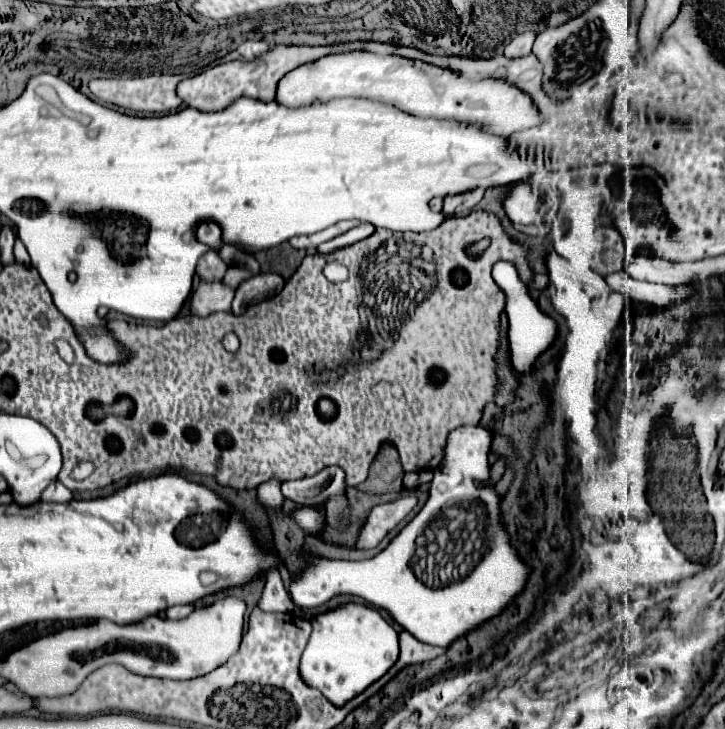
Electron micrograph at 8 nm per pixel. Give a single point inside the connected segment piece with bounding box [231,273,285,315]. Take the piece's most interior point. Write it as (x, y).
(265, 284)

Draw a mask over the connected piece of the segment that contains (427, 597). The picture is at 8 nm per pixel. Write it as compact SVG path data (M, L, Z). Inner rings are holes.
M462 426L452 431L447 438L439 473L433 473L427 503L387 545L387 549L369 561L305 559L305 567L291 577L289 593L293 601L303 609L313 609L335 595L357 595L371 605L387 609L393 619L419 641L443 647L449 647L457 637L499 615L525 587L531 569L517 557L511 539L503 529L499 495L493 491L493 485L477 487L477 483L485 483L490 477L492 441L493 434L483 427ZM449 507L455 507L457 529L453 531L453 537L451 523L447 527L445 543L453 543L451 549L419 547L421 535L425 535L429 523Z

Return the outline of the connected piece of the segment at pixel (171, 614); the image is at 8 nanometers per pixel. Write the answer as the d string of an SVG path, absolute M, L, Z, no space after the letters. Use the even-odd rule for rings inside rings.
M173 605L173 607L165 609L165 615L169 619L183 619L183 617L187 617L187 613L191 613L191 609L193 609L193 605Z

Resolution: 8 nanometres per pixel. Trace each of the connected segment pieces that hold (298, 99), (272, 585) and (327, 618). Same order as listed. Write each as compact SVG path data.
M361 51L323 57L293 69L279 81L275 101L283 107L295 109L313 103L327 103L337 97L389 103L415 117L453 119L465 125L479 125L481 131L501 137L525 131L539 123L539 115L515 115L515 111L531 111L531 99L505 81L467 81L467 77L445 73L445 69L421 61Z
M271 567L267 571L267 583L265 583L263 595L259 599L259 607L267 609L267 611L283 611L283 613L293 611L293 603L287 597L287 591L285 591L279 571L275 567Z
M343 603L313 619L313 633L301 657L301 677L333 705L343 705L385 675L397 655L399 635L377 609L361 603Z

